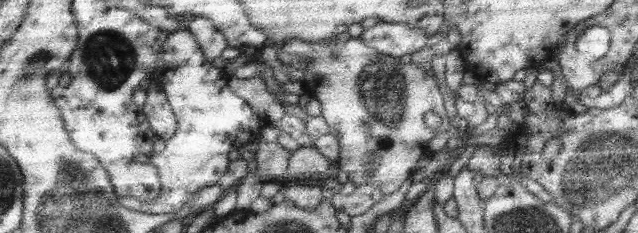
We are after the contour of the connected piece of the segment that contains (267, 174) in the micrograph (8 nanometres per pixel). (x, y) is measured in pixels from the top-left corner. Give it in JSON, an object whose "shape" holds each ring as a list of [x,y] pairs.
{"shape":[[[259,141],[258,150],[255,156],[257,168],[255,173],[264,181],[282,178],[287,175],[287,161],[291,154],[278,142],[265,143]]]}

